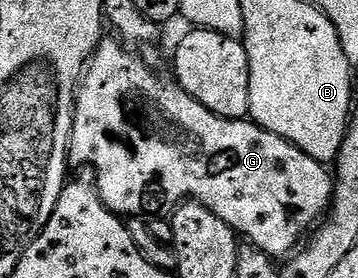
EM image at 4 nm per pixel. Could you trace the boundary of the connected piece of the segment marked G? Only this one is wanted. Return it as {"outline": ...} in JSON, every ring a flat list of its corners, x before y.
{"outline":[[102,38,101,44,97,46,93,58,90,59,89,65,85,69,81,85,77,88,77,108,73,118,71,141,69,142,70,164,77,169,82,167,93,169,97,175,97,191,101,195,101,200,107,205,107,209,118,217,136,217,138,215,161,217,172,212,178,205,192,201,211,209,211,213,215,213,215,217,219,217,219,221,223,221,232,231,237,232,242,240,248,241,252,246,259,248,263,253,267,253,274,260,284,260,298,250,302,240,314,230,315,225,321,222,329,210,329,204,333,197,334,180,330,168,324,163,315,161,283,137,265,131,259,124,250,121,248,118,224,119,215,113,211,113,211,109,207,109,199,101,195,101,195,97,188,95,175,81,169,80,168,83,167,80,160,79,139,56,132,55,132,53,137,53,130,50,124,42,118,41,116,38,113,39]]}

